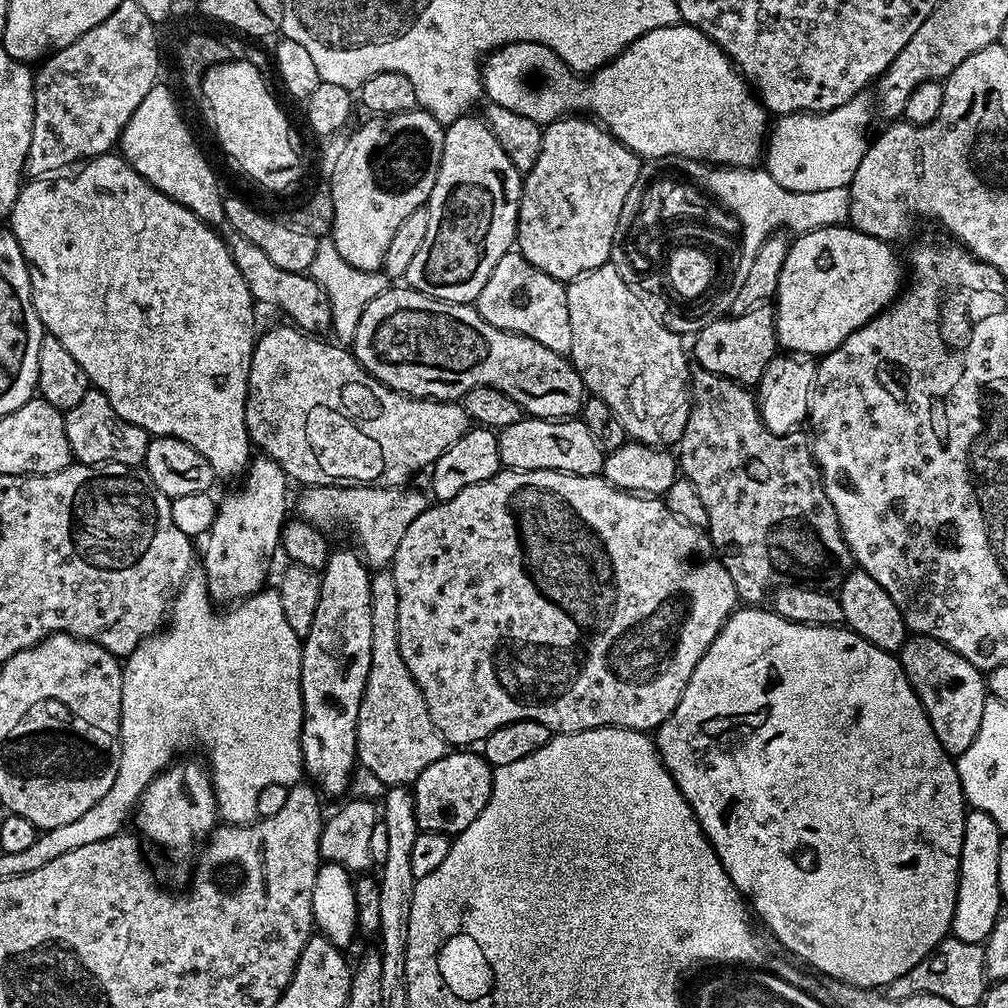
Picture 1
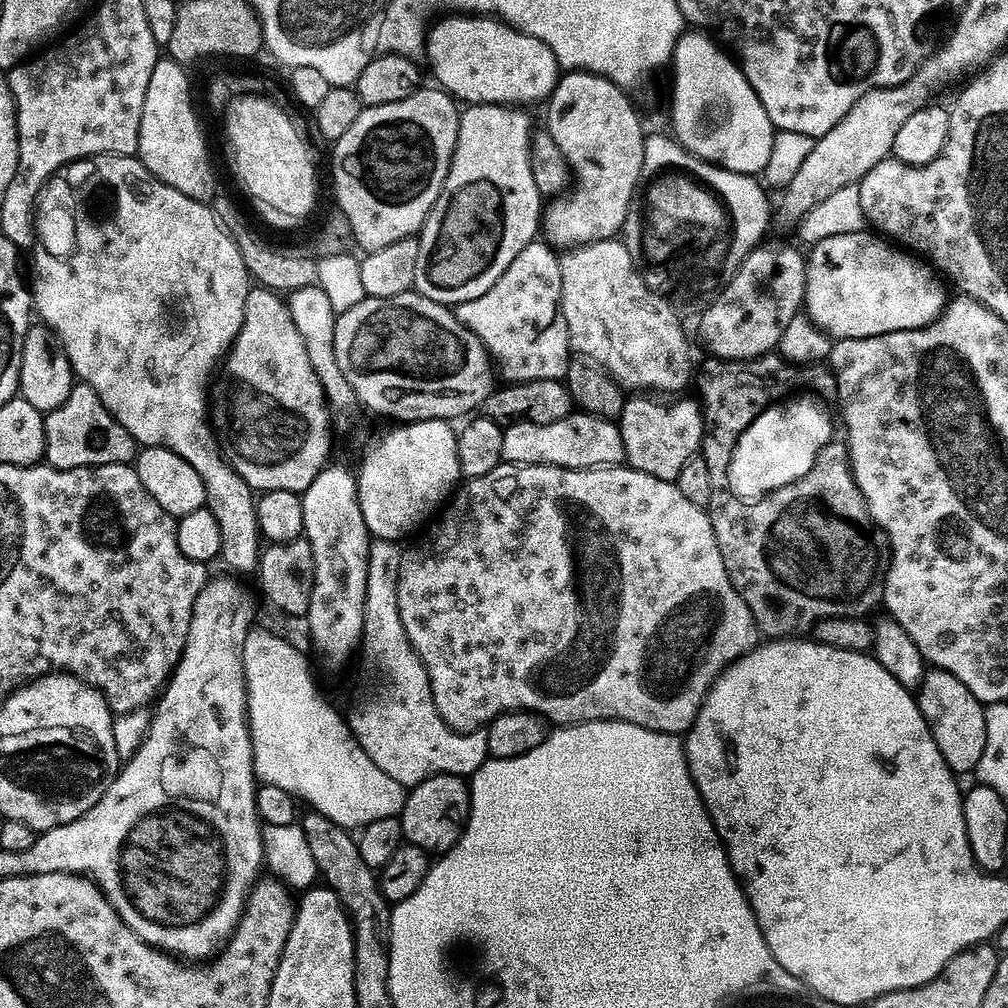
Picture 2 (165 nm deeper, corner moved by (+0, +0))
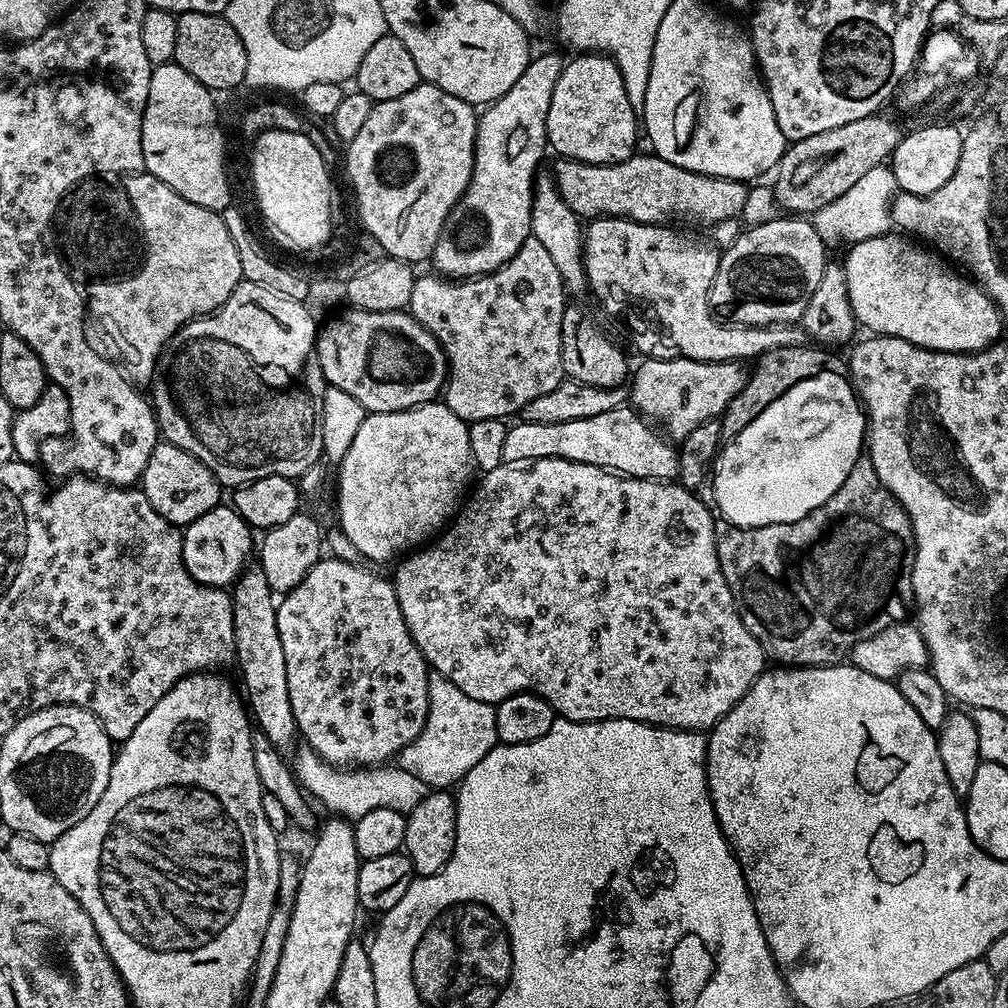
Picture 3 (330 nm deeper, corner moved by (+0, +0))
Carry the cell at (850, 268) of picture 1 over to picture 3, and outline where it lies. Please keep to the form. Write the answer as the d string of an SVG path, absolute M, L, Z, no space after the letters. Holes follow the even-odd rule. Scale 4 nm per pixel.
M889 234L866 238L847 250L848 257L843 257L842 263L848 286L848 301L856 315L857 325L864 327L865 324L869 333L902 338L935 352L980 352L1001 339L1000 331L1006 320L1000 315L998 305L975 279L961 274L945 257L929 250L923 243L904 234Z

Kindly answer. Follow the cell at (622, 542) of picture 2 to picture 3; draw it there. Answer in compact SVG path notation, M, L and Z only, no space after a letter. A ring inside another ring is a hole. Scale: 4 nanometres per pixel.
M542 458L541 460L533 460L525 465L499 464L494 470L483 473L483 475L479 477L479 480L475 485L475 488L477 487L476 493L474 493L475 488L471 493L471 496L473 495L472 501L470 501L469 504L467 501L467 503L461 507L451 523L449 523L431 543L421 547L419 550L413 551L411 554L405 555L403 559L395 565L397 568L396 576L394 575L396 593L398 594L398 606L402 606L402 618L406 618L406 626L410 630L410 634L414 638L418 650L422 650L424 661L427 662L432 672L437 672L446 678L450 678L450 682L454 682L454 686L458 686L458 690L462 690L462 694L470 694L470 698L478 698L478 702L497 705L501 704L506 698L510 698L519 692L533 692L534 695L541 696L542 699L553 708L557 717L565 720L579 720L581 722L595 722L597 720L637 720L643 724L654 724L658 728L710 730L744 697L746 690L750 690L750 686L754 686L754 682L759 678L761 672L765 671L766 663L764 664L764 660L766 661L766 653L764 647L754 638L754 634L750 634L750 630L746 630L746 626L740 617L738 601L736 597L733 596L730 586L722 574L722 566L718 562L716 520L714 519L713 509L709 507L709 505L708 509L707 506L696 497L699 495L697 495L695 491L685 488L684 485L679 482L639 480L633 476L619 475L606 468L590 466L589 464L574 462L573 460L563 460L562 458Z

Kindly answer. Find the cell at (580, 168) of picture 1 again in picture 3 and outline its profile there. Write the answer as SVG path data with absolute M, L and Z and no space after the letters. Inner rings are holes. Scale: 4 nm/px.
M576 54L573 55L573 60L569 59L564 65L562 74L558 78L558 86L554 86L554 98L550 98L550 110L546 118L546 126L548 127L548 144L557 153L560 158L569 160L581 160L587 164L617 164L623 160L628 160L637 151L636 148L636 132L638 136L638 113L630 106L630 98L628 91L624 85L624 76L620 72L620 68L612 61L610 56L603 54Z

